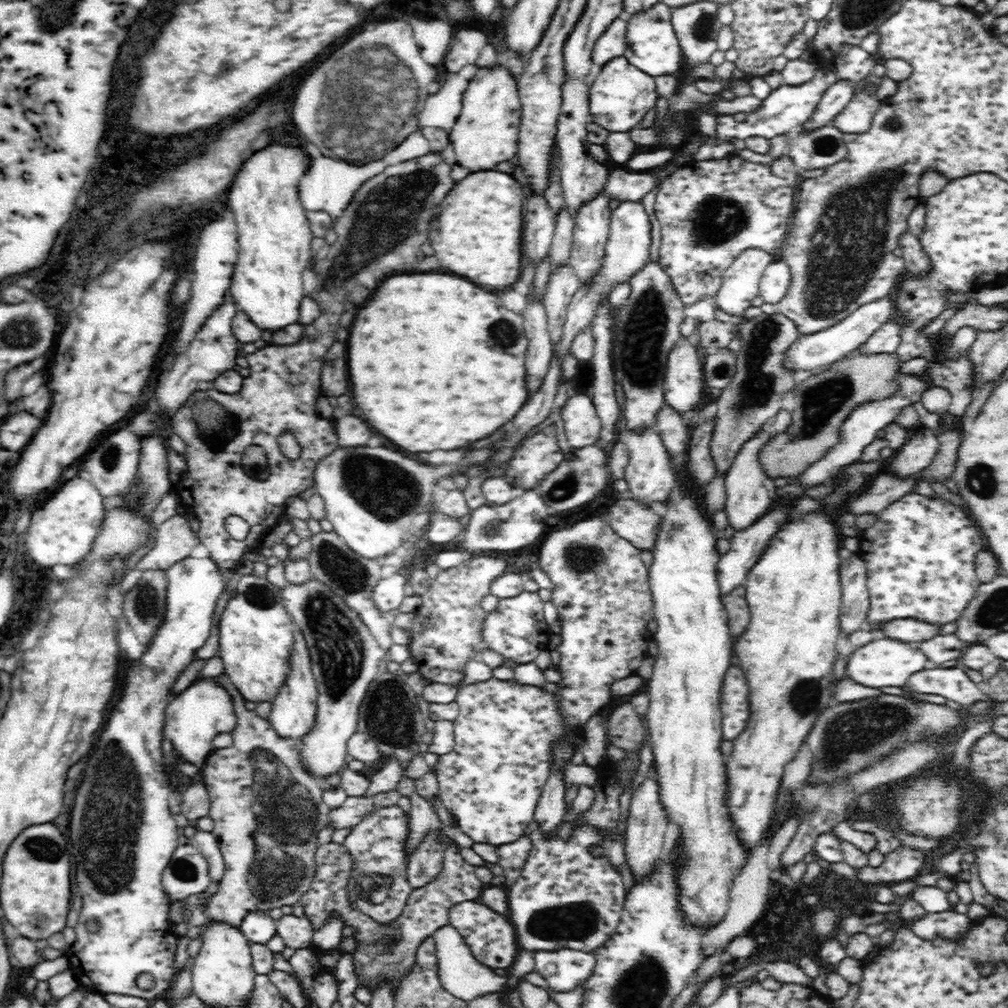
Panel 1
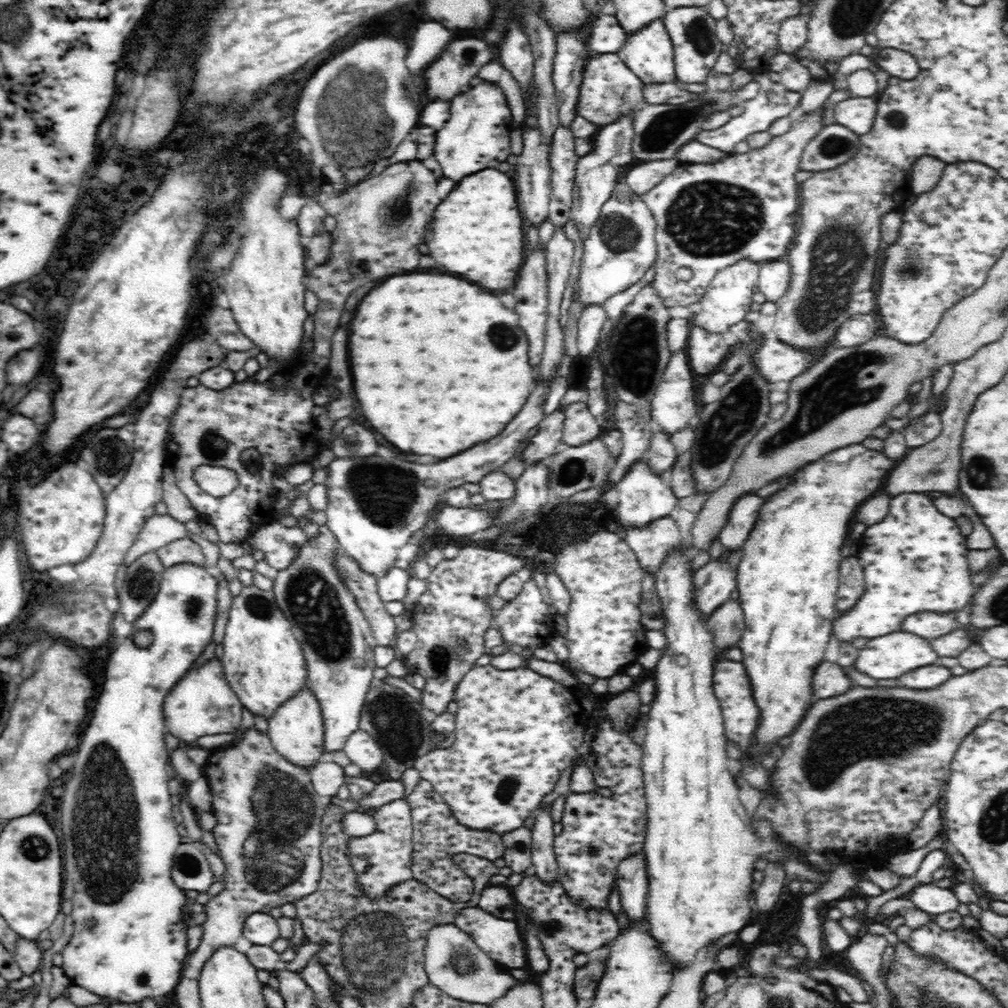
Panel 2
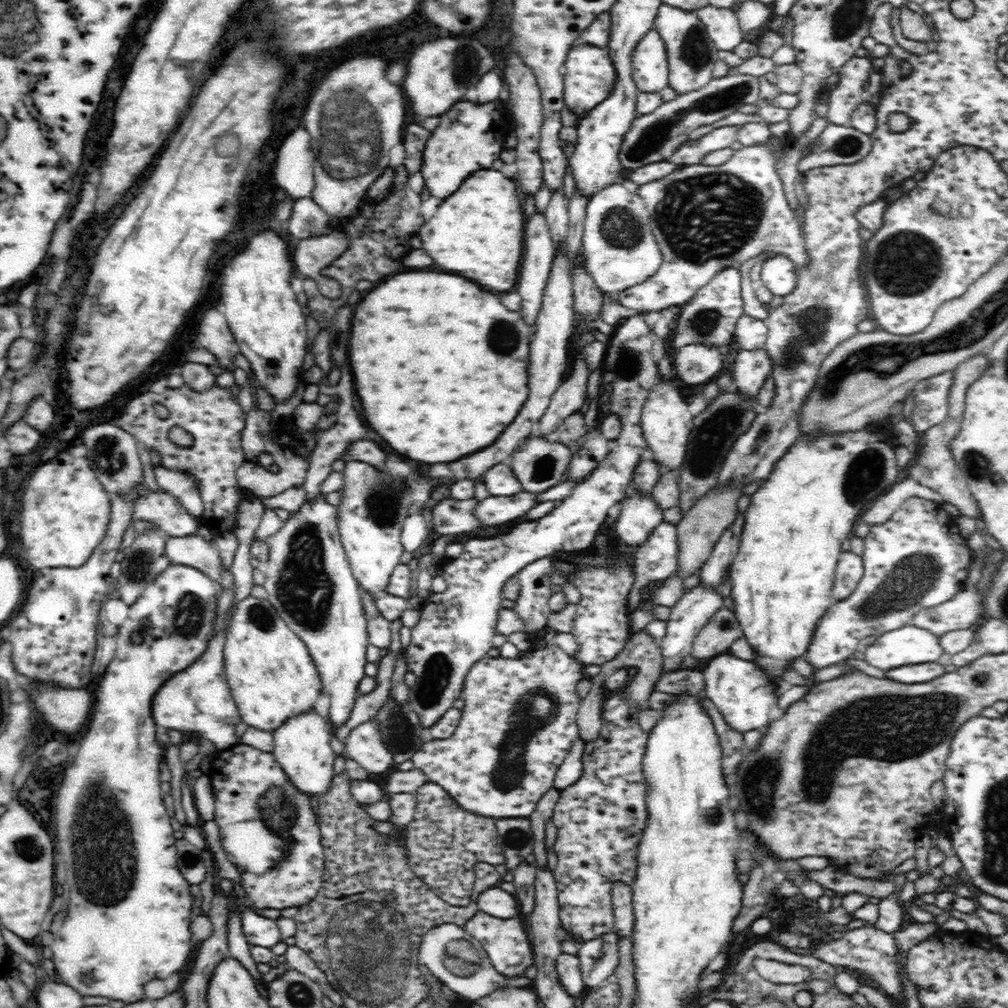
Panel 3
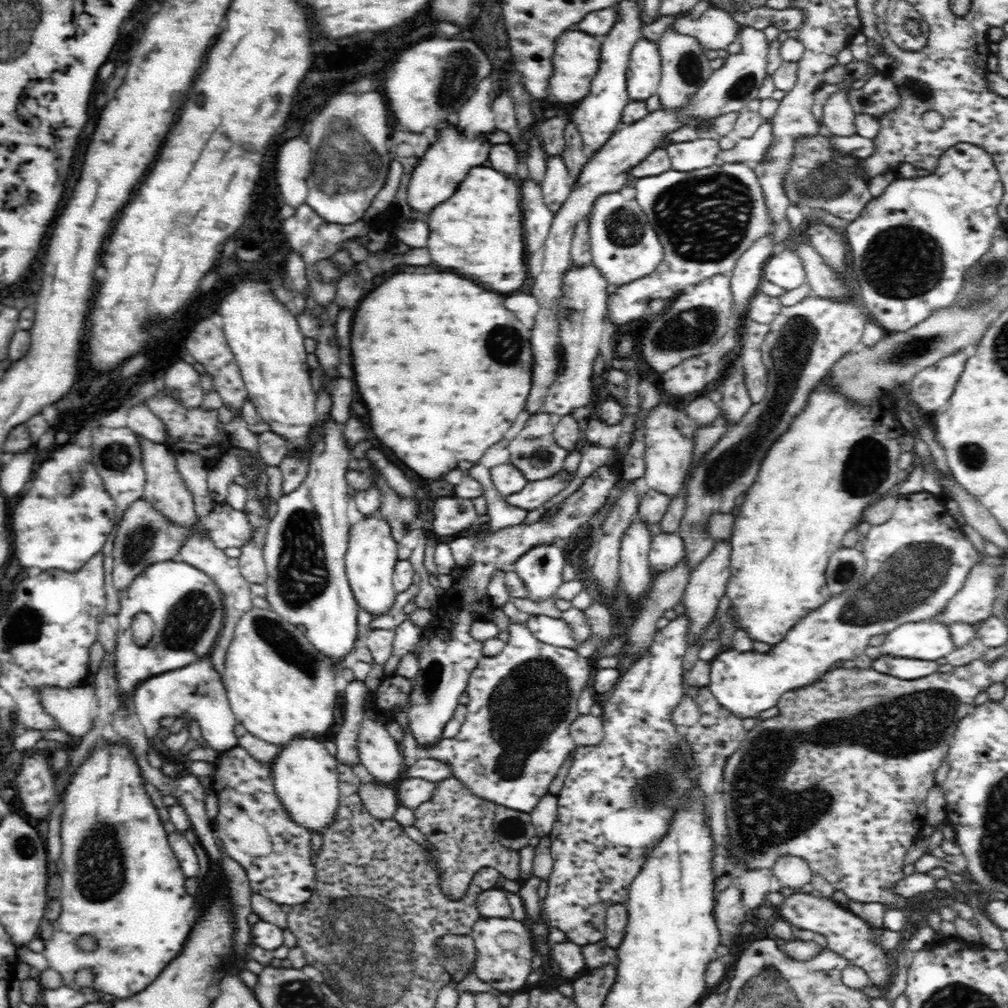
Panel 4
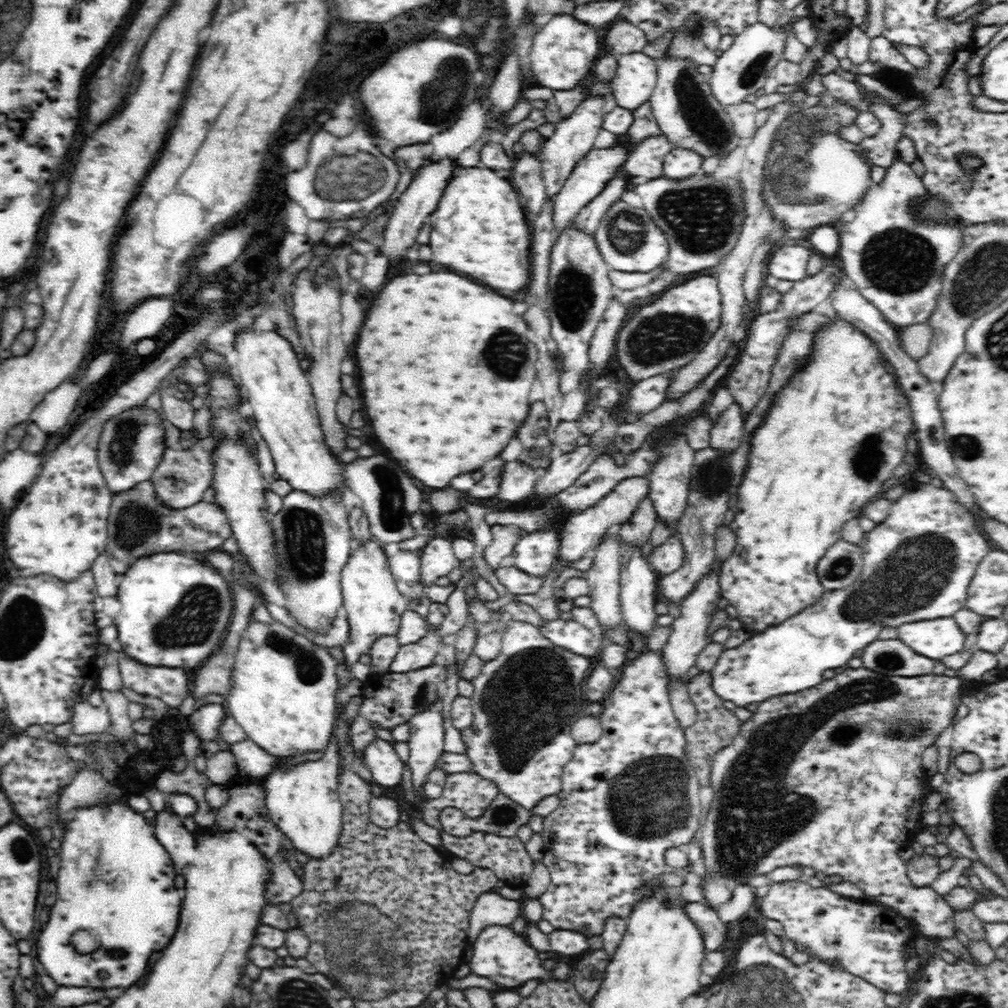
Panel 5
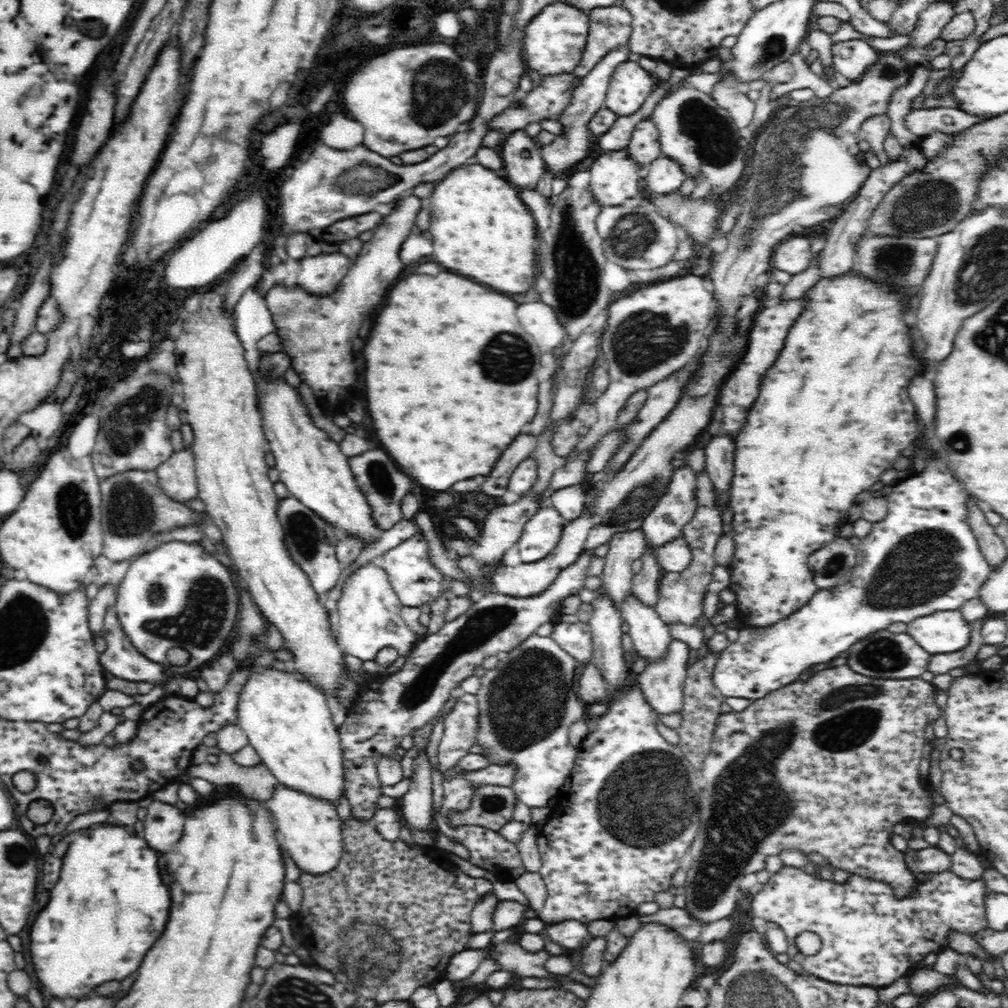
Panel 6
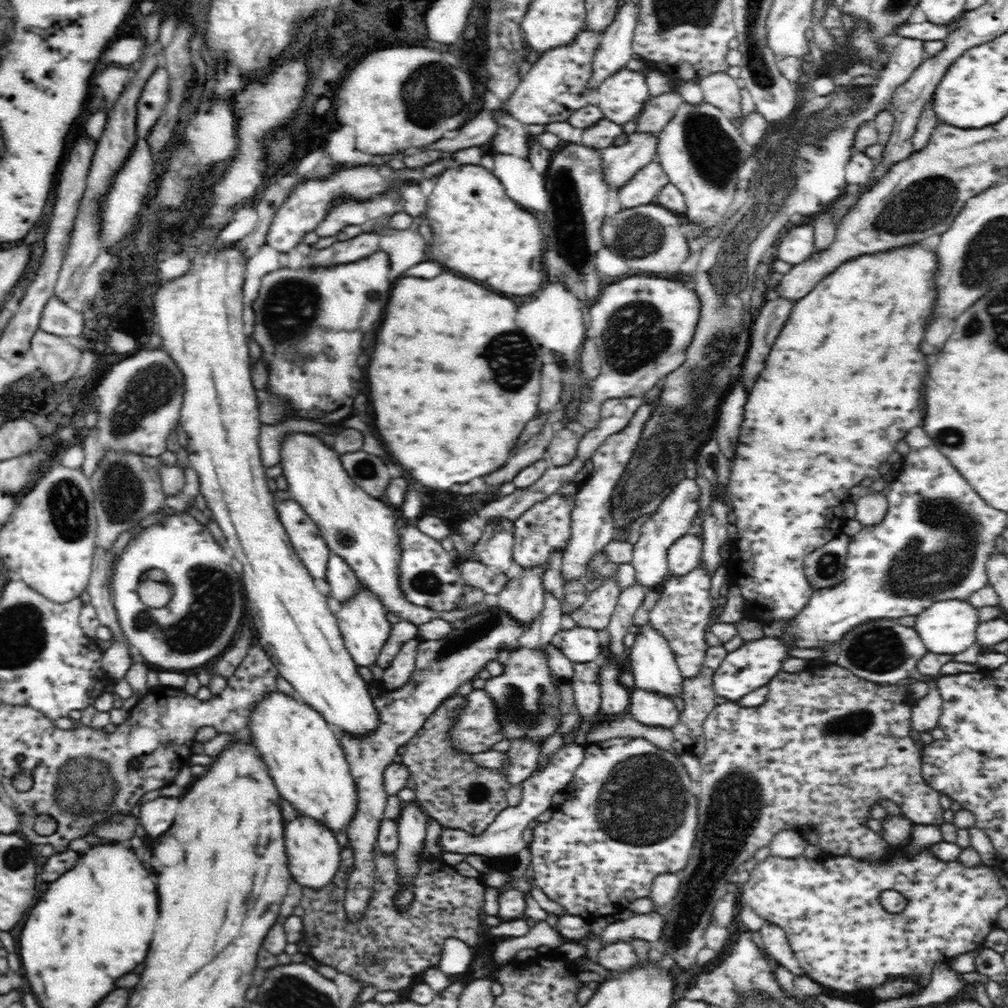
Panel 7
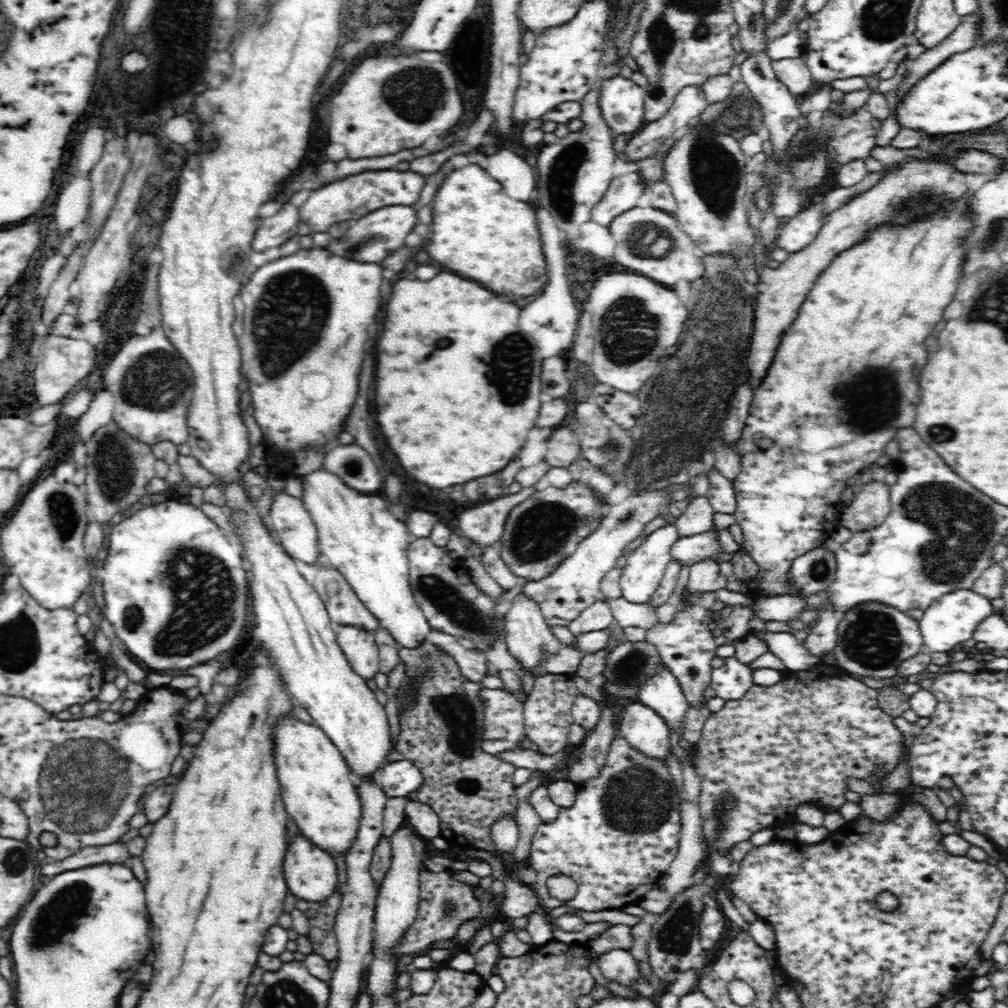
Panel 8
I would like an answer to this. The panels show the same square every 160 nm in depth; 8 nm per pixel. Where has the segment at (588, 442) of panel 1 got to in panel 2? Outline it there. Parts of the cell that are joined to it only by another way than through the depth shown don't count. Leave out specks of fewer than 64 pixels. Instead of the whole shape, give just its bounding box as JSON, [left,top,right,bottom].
[561,401,602,447]

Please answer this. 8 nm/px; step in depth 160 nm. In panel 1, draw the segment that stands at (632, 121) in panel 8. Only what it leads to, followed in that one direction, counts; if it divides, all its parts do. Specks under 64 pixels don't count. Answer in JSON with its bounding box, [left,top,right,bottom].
[623,3,682,78]

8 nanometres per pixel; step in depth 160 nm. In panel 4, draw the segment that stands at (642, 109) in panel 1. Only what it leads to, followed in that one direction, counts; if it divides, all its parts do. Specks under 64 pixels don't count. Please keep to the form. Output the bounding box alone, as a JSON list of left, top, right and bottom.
[549,29,603,105]

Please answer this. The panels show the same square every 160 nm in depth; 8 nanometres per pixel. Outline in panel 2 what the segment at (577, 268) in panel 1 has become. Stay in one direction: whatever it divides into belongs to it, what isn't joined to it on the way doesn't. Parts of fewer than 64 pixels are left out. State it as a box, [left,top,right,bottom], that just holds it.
[571,116,633,239]

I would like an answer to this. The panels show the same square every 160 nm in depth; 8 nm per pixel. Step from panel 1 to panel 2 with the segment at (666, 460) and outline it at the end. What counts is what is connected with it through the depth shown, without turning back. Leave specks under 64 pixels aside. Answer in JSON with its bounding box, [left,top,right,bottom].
[615,460,678,530]

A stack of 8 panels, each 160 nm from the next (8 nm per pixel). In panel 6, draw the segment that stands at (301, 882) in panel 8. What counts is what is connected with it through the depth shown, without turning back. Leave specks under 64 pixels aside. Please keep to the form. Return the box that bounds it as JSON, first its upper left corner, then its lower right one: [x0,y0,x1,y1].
[265,784,343,875]

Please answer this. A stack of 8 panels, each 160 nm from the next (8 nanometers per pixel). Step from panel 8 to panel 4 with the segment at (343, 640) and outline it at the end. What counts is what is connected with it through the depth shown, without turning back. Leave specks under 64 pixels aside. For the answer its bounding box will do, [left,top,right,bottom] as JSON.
[345,516,398,618]

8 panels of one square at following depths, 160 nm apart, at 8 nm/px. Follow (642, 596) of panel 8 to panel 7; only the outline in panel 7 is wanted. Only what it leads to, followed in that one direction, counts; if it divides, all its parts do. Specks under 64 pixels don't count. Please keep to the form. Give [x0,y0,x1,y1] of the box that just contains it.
[630,478,702,589]

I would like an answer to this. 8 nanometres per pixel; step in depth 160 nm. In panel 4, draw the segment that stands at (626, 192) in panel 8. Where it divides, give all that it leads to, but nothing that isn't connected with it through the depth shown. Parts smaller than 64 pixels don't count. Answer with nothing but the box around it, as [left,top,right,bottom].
[667,137,720,171]

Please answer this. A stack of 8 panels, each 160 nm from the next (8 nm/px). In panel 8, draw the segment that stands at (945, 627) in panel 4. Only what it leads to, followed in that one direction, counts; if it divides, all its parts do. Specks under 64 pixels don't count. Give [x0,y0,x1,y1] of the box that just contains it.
[919,588,996,653]

